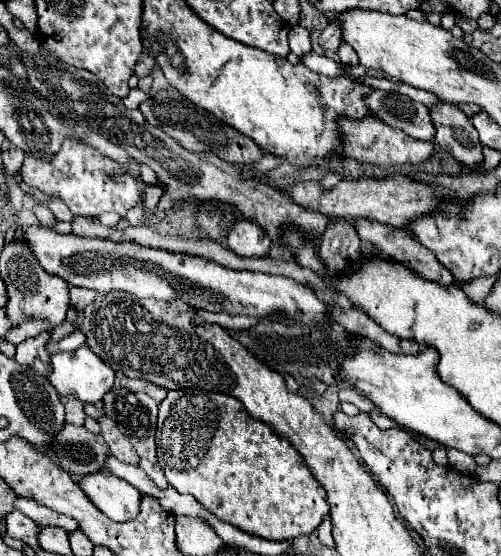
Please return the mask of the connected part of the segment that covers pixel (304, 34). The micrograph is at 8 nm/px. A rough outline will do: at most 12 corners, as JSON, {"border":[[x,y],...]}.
{"border":[[300,24],[288,33],[290,50],[304,56],[312,50],[310,30]]}

